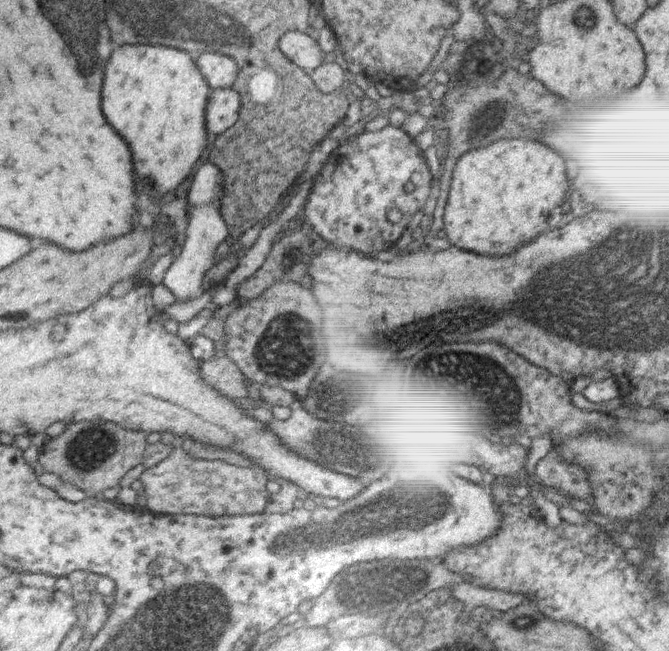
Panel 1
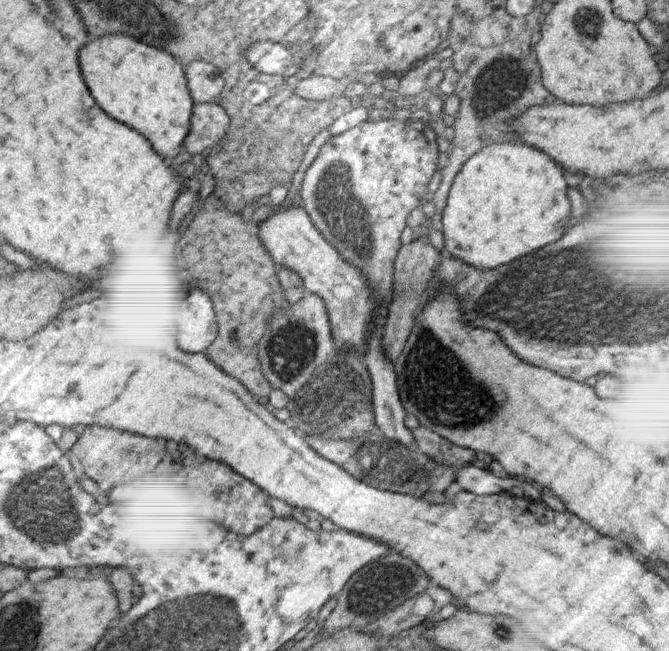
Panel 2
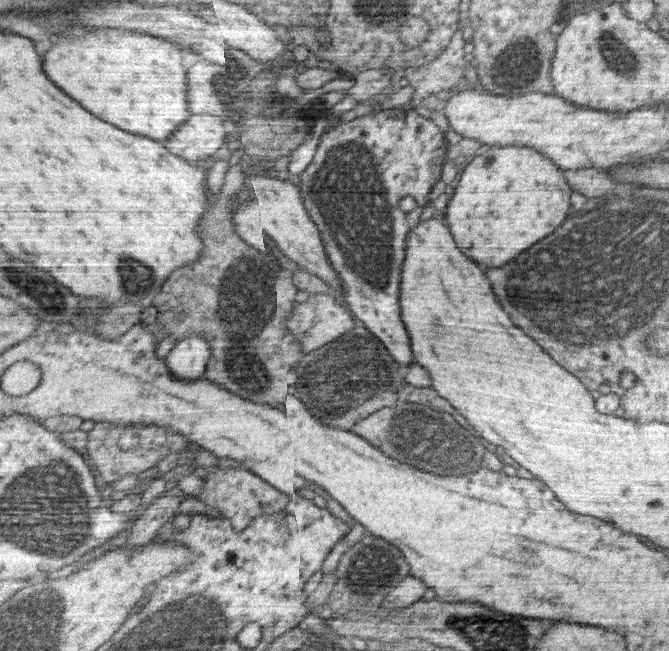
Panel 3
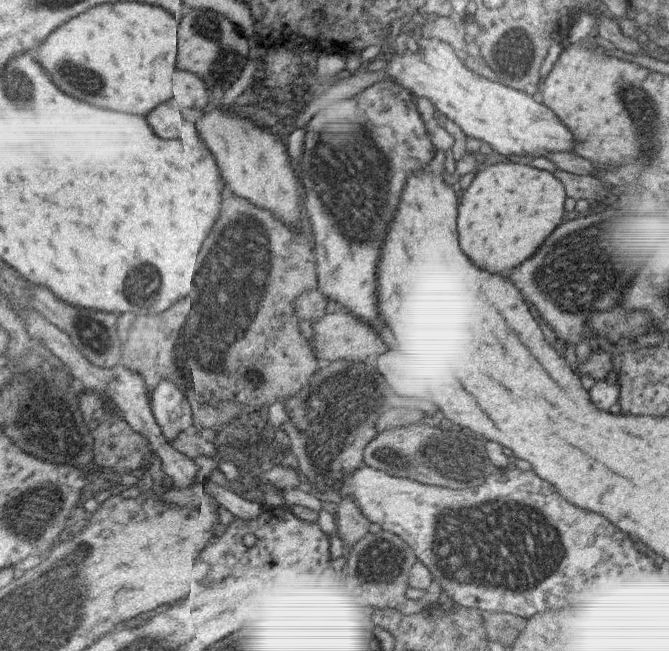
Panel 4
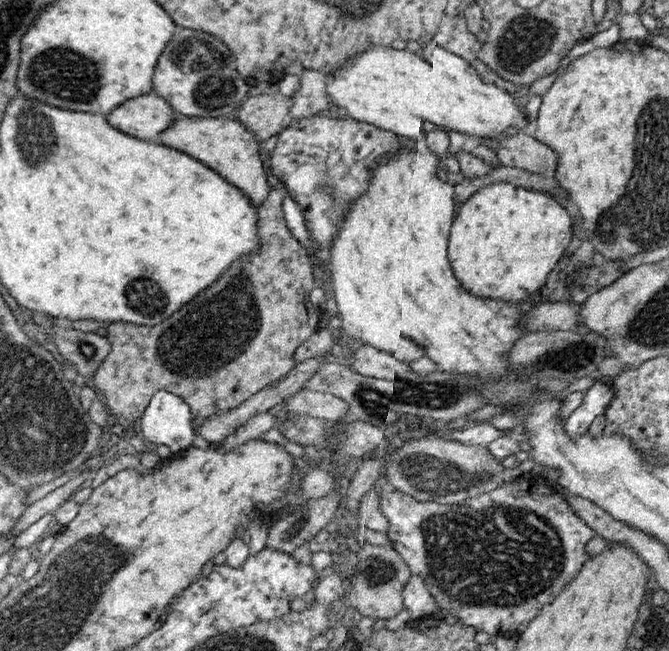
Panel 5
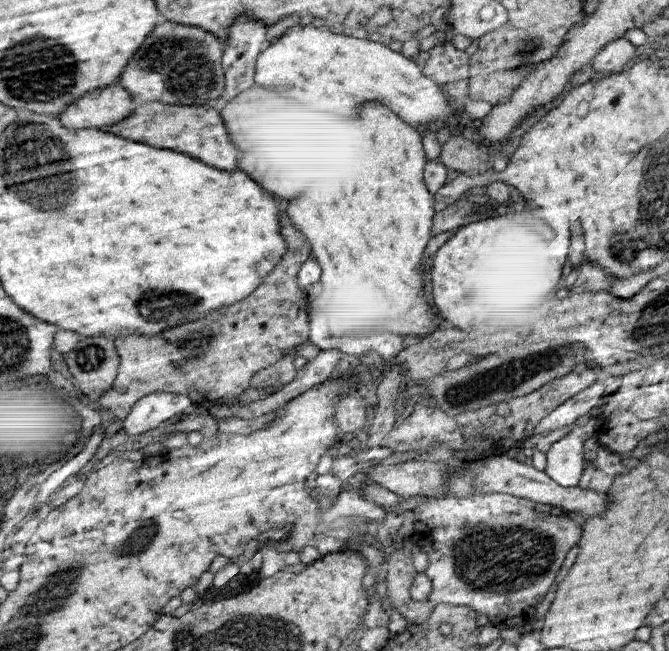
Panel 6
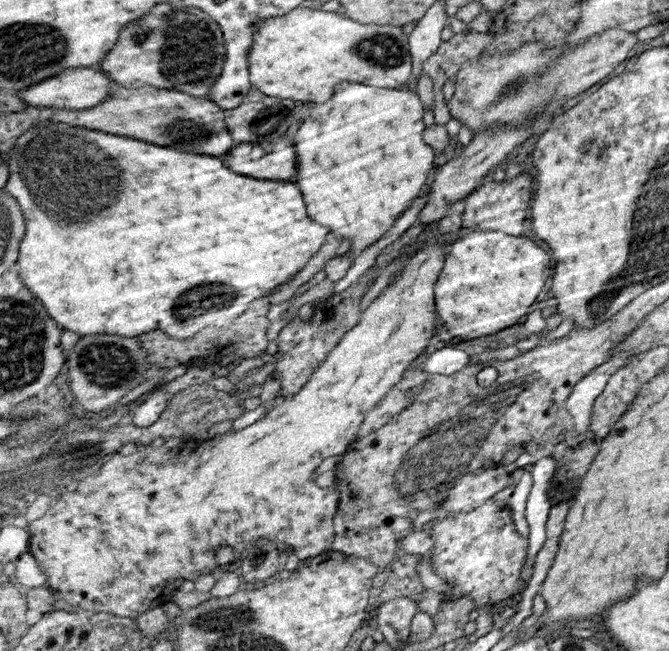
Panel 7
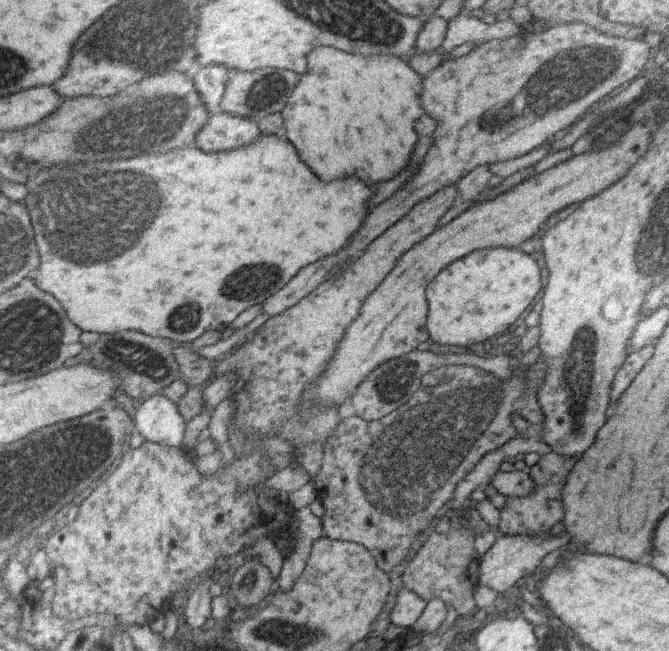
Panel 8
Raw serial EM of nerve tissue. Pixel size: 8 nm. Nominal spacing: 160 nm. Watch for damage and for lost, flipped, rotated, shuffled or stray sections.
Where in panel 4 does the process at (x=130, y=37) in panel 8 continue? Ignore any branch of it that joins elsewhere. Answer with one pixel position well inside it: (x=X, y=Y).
(x=209, y=44)

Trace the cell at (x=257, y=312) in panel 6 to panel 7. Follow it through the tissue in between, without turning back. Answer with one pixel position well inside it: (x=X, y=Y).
(x=246, y=338)

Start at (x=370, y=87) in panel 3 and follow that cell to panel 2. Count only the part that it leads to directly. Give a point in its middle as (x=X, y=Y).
(x=272, y=127)

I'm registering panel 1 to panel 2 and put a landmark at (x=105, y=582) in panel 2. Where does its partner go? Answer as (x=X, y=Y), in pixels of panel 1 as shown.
(x=94, y=577)

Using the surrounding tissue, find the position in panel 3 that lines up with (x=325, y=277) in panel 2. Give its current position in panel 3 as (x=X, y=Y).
(x=325, y=264)

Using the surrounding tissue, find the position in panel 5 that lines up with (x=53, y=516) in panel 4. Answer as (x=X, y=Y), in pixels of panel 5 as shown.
(x=59, y=511)

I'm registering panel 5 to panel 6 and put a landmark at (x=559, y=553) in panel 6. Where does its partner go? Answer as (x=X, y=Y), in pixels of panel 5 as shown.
(x=551, y=553)

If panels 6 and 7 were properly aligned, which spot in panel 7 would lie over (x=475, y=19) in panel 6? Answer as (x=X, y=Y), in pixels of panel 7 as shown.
(x=481, y=9)

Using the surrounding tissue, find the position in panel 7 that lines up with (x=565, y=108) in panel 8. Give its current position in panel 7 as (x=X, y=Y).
(x=548, y=104)

